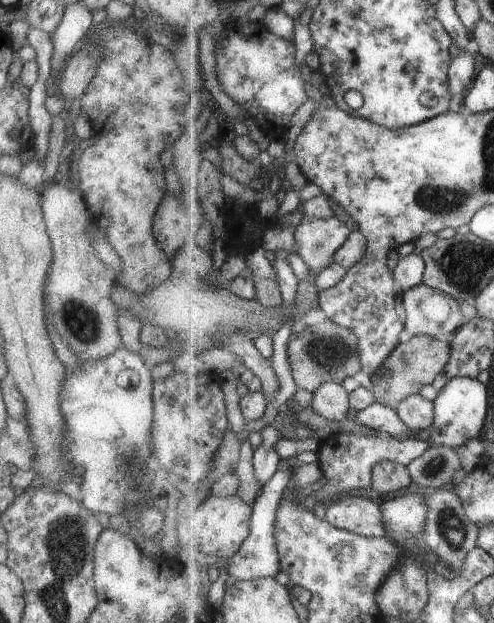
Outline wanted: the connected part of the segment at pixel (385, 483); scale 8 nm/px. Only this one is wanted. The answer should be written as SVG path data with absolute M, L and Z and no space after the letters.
M389 460L379 462L374 469L374 485L371 492L378 497L384 497L387 493L407 489L409 485L413 485L413 481L414 475L411 475L406 465Z

